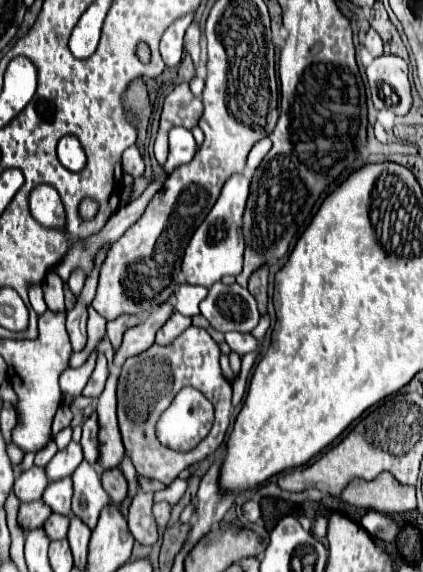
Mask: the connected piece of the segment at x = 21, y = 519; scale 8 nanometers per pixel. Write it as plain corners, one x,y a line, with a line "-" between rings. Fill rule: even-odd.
32,501
32,503
22,503
20,513
18,513
18,523
24,531
32,527
42,527
44,521
52,515
52,509
44,505
42,501

